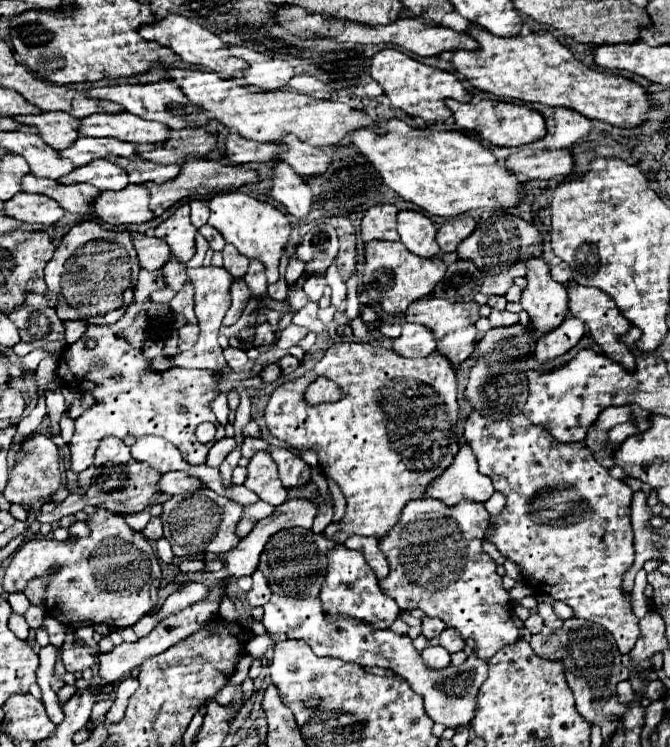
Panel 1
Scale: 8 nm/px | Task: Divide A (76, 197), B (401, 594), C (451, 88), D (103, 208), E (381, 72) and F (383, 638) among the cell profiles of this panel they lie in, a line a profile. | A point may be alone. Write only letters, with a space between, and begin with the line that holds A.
A
B
C E
D
F

